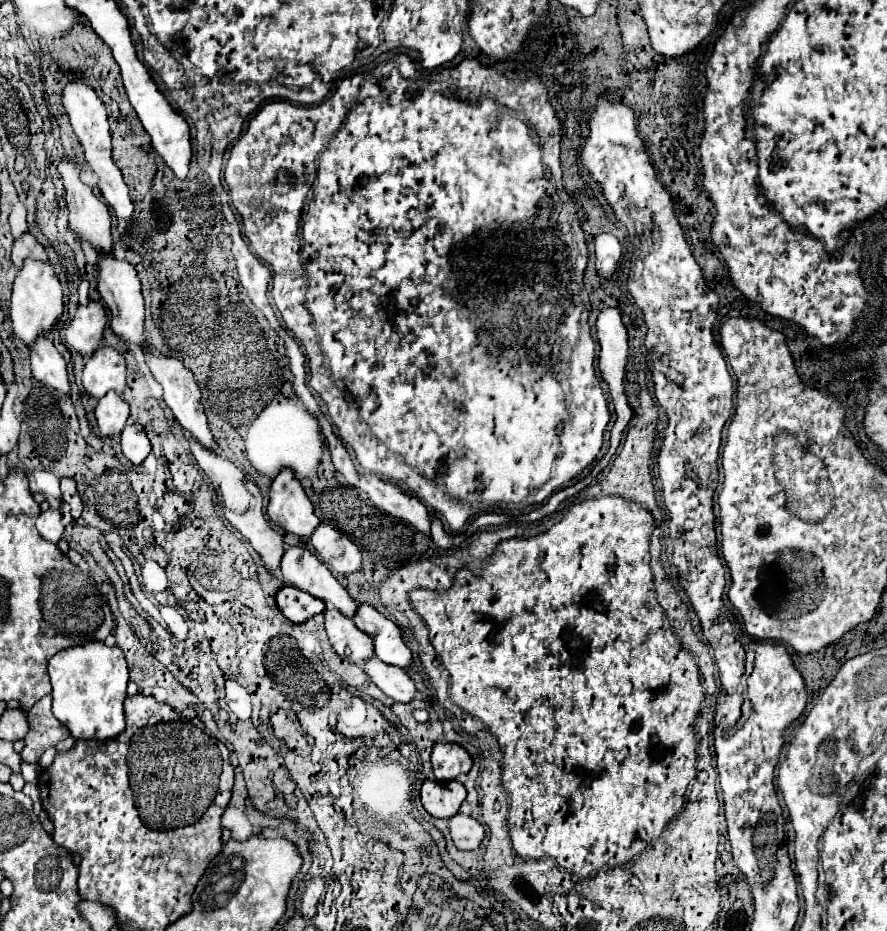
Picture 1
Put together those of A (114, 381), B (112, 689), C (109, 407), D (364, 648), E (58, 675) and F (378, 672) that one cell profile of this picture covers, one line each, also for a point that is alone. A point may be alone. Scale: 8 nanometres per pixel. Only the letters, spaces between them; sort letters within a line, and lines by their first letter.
A
B E
C
D
F

